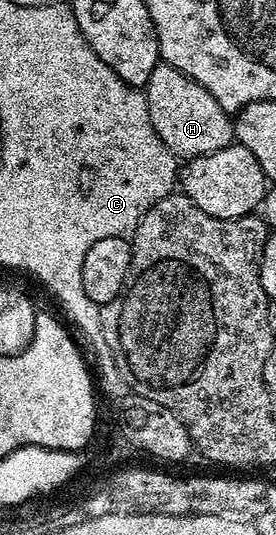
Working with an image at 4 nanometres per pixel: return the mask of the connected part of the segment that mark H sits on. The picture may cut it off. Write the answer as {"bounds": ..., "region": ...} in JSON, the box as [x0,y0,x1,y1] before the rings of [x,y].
{"bounds":[145,61,235,160],"region":[[[160,61],[149,72],[145,87],[149,120],[161,136],[165,148],[175,153],[176,159],[190,160],[209,156],[235,142],[235,124],[230,113],[209,94],[201,83],[181,73],[169,63]]]}

